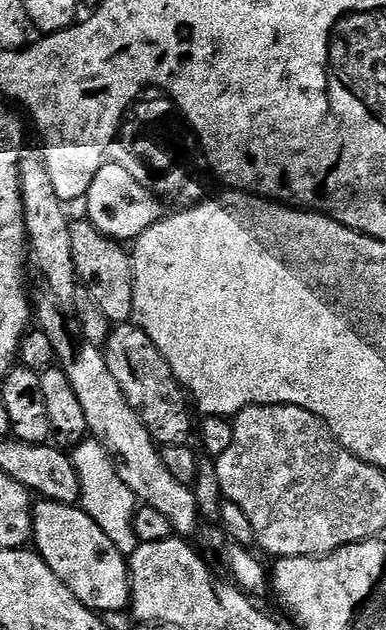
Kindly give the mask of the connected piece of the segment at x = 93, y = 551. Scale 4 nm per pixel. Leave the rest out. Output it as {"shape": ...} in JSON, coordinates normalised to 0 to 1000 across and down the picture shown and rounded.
{"shape":[[[109,792],[85,803],[88,843],[83,865],[98,879],[124,894],[124,900],[179,935],[202,954],[215,954],[256,975],[321,968],[339,959],[339,913],[329,886],[303,871],[298,862],[272,848],[249,829],[199,800],[171,800],[132,792]]]}

